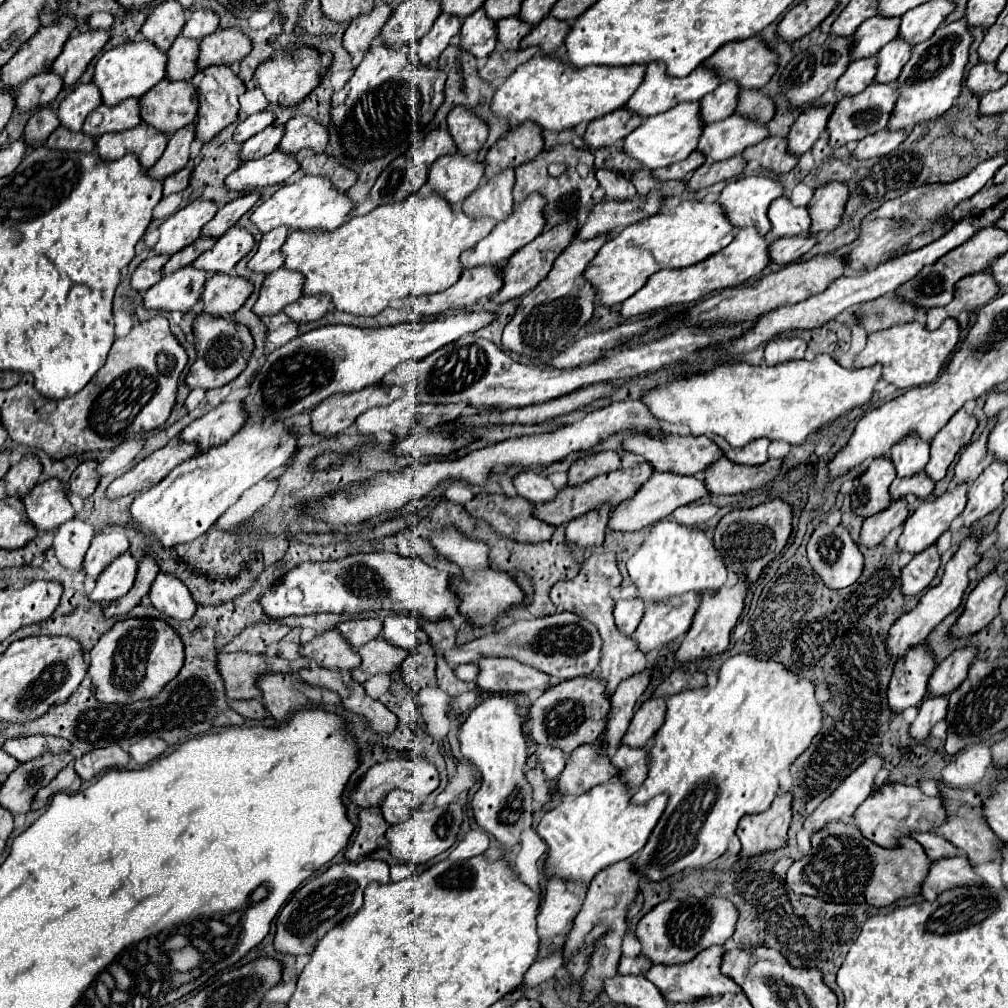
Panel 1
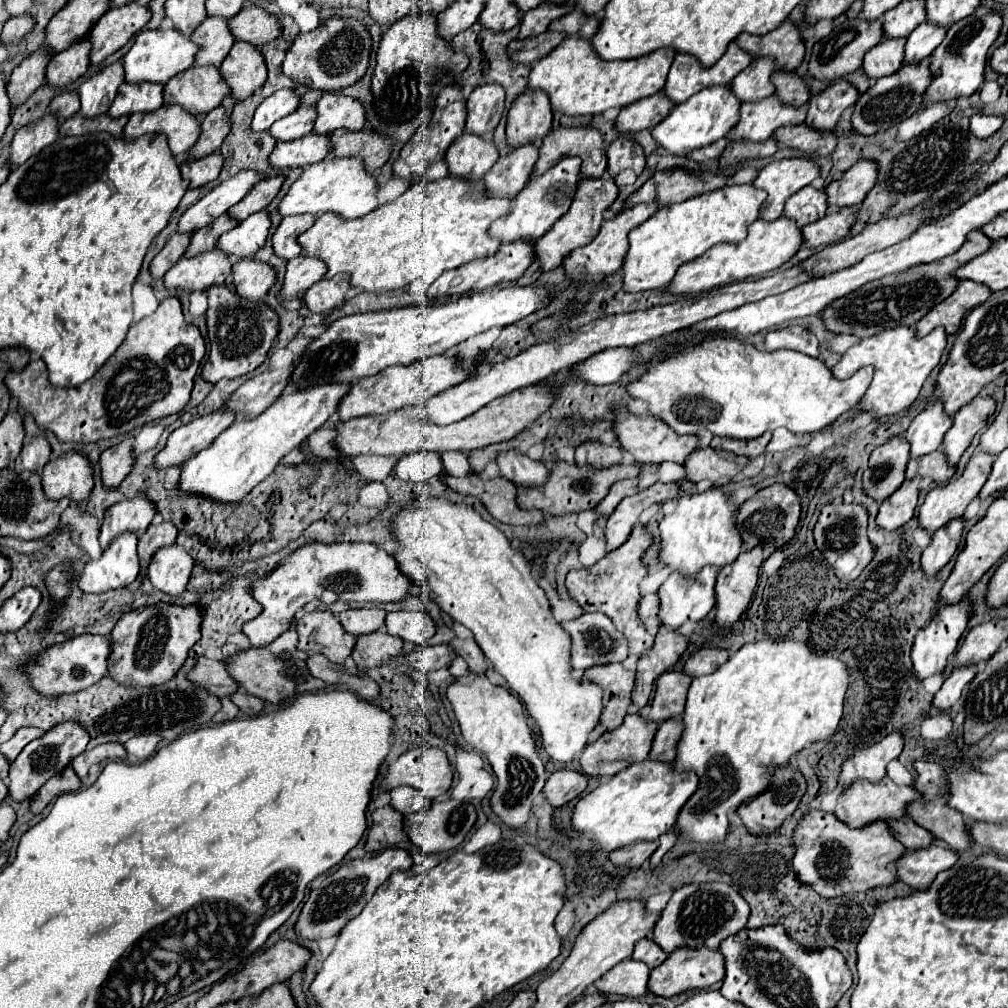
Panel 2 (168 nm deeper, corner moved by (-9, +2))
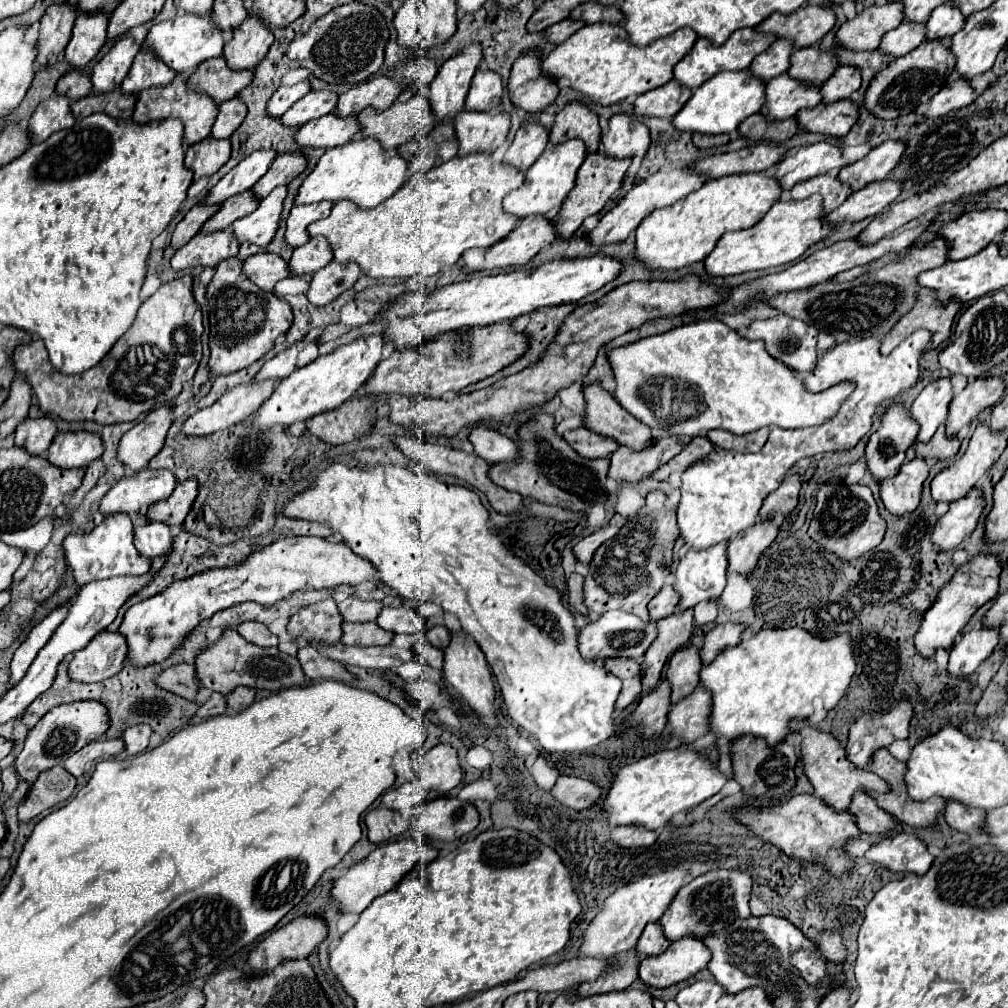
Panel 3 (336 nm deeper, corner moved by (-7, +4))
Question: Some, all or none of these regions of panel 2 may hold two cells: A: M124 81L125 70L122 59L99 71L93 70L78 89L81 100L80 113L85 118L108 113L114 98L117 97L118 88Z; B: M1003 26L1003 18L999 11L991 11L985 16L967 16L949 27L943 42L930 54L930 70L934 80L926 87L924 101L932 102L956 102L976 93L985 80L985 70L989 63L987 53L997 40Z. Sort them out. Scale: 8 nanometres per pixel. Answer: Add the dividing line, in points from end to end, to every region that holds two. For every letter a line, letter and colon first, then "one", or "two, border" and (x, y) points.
A: one
B: one

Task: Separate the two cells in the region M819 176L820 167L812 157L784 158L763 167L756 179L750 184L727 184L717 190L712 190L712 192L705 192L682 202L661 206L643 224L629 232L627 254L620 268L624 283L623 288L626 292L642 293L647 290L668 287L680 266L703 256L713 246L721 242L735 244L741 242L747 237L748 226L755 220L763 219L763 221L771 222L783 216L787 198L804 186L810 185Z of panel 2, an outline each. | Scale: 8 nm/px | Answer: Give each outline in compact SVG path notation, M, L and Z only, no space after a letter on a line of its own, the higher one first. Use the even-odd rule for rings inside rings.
M812 157L784 158L767 164L752 182L766 193L760 219L771 222L783 216L787 198L819 176L820 167Z
M753 183L727 184L712 192L693 196L682 202L661 206L643 224L633 228L628 235L628 249L620 271L623 288L626 292L642 293L647 290L666 288L673 280L677 270L685 263L691 262L708 253L708 250L721 242L741 242L747 237L747 228L753 221L760 219L761 205L765 203L766 193L756 188Z

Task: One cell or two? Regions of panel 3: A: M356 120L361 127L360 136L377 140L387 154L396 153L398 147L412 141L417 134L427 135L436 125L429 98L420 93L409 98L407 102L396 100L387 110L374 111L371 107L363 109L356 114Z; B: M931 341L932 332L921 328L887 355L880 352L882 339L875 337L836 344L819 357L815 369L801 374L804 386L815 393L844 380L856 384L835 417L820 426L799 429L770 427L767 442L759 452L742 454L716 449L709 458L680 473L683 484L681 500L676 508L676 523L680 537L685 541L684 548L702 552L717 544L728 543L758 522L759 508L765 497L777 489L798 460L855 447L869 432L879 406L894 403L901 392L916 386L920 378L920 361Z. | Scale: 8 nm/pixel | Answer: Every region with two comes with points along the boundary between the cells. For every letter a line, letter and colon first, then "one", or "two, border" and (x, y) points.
A: one
B: one

